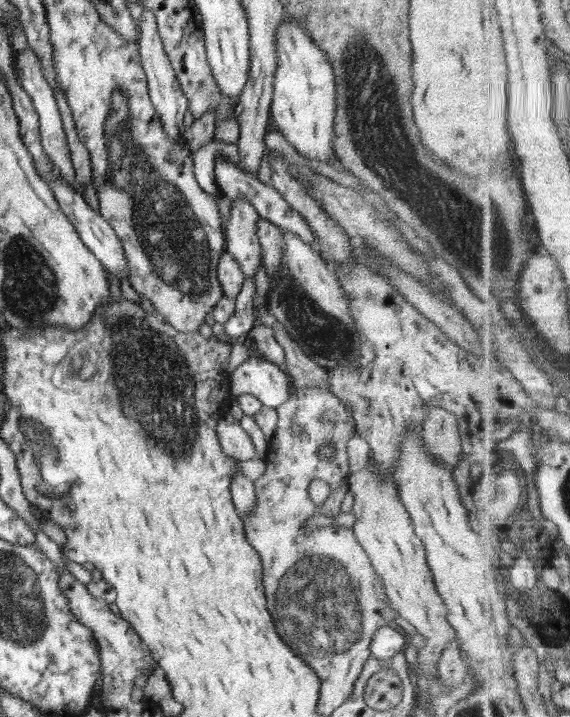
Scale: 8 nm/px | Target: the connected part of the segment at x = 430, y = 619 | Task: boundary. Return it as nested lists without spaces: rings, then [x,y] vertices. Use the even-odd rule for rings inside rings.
[[[368,459],[364,468],[349,475],[348,492],[354,497],[351,512],[356,517],[352,529],[374,572],[384,584],[390,608],[414,626],[424,638],[424,646],[418,650],[420,665],[416,678],[429,675],[438,680],[435,672],[441,652],[457,634],[448,623],[447,608],[434,585],[432,571],[426,563],[424,544],[416,535],[412,519],[399,501],[393,482],[378,472],[373,459]]]

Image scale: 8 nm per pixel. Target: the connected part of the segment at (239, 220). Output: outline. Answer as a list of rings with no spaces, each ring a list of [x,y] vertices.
[[[236,200],[231,206],[230,218],[224,224],[225,248],[241,266],[245,276],[254,277],[258,266],[260,244],[257,222],[261,216],[246,200]]]

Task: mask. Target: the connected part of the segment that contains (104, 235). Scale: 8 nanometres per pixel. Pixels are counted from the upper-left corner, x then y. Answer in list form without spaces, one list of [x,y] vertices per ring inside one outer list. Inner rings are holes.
[[[58,174],[57,179],[48,183],[50,191],[54,193],[56,201],[67,219],[74,225],[77,235],[80,236],[82,242],[90,249],[90,252],[103,264],[104,268],[110,270],[112,276],[116,276],[120,281],[122,276],[129,276],[130,272],[127,265],[127,256],[120,244],[120,239],[116,236],[111,224],[108,224],[99,212],[94,211],[71,187],[66,181],[62,180],[62,176]]]

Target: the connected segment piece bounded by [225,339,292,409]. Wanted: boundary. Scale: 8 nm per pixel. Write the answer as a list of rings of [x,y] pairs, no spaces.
[[[248,339],[248,358],[231,373],[228,373],[229,389],[233,398],[248,393],[255,396],[263,405],[280,406],[289,399],[291,377],[281,368],[266,358],[259,357],[257,345]]]

